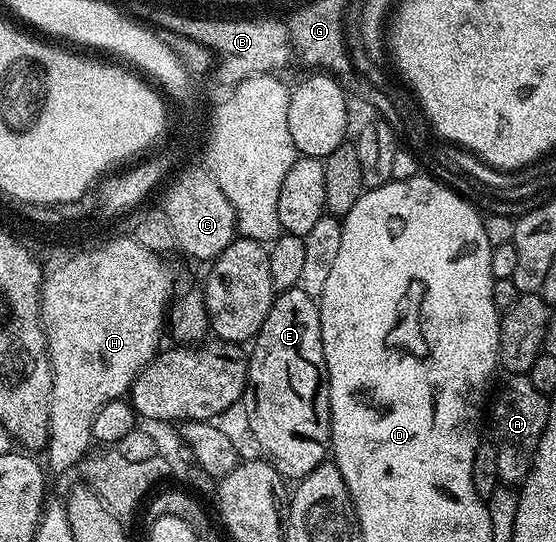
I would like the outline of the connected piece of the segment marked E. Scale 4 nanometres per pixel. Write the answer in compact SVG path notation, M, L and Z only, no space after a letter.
M301 287L281 291L253 339L253 346L249 353L247 388L242 399L250 430L286 480L302 479L327 459L331 439L328 369L322 349L320 308L315 297L306 294Z

